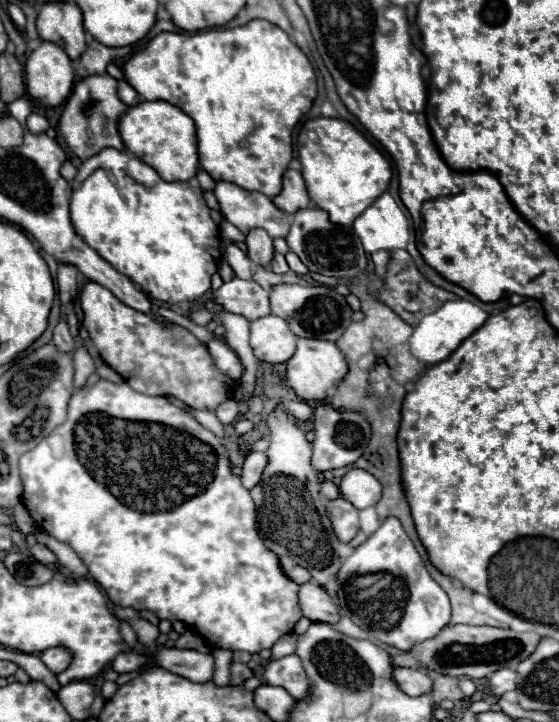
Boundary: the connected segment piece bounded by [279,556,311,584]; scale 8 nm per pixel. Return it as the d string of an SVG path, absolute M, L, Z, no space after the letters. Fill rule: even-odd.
M281 556L281 558L279 558L279 564L281 564L283 572L285 572L293 582L297 582L297 584L305 584L305 582L311 580L309 570L307 570L307 568L301 568L301 566L299 566L297 562L293 562L289 556Z

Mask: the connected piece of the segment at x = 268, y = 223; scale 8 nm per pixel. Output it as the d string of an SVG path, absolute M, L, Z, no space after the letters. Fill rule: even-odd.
M217 182L215 196L221 204L223 216L241 232L247 234L251 228L263 228L271 238L287 236L291 216L277 208L269 196L243 190L231 182Z

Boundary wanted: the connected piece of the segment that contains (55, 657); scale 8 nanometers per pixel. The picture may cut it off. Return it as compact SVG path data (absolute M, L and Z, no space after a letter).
M47 648L47 650L43 650L41 652L41 660L43 660L43 664L53 672L53 674L59 674L59 672L63 672L67 666L69 666L69 662L71 662L71 654L65 650L65 648Z

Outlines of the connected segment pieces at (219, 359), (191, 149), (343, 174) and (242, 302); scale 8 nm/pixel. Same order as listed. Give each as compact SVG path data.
M211 340L205 344L211 358L213 358L213 364L219 372L223 372L227 376L227 380L241 380L241 374L243 374L243 364L239 360L239 356L223 342L219 340Z
M165 100L139 102L129 106L127 112L119 118L119 134L127 150L131 150L139 160L149 164L159 172L159 176L167 182L173 180L189 180L195 176L199 168L197 158L197 136L193 120L181 112L177 106Z
M313 118L307 120L297 137L301 172L311 200L329 212L335 224L349 226L381 192L387 190L391 180L391 166L385 156L349 122L341 118Z
M233 278L225 282L219 290L209 290L203 300L215 298L217 304L223 304L225 310L245 316L247 320L257 320L271 312L269 292L261 288L255 280L241 280Z

